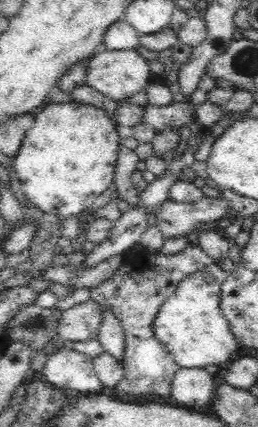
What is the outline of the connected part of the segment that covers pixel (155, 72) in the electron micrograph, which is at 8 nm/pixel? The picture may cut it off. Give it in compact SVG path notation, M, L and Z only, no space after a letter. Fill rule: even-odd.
M178 40L175 45L165 51L149 51L140 46L136 48L136 51L148 62L150 68L149 81L170 87L170 85L177 83L178 69L190 57L193 48Z

